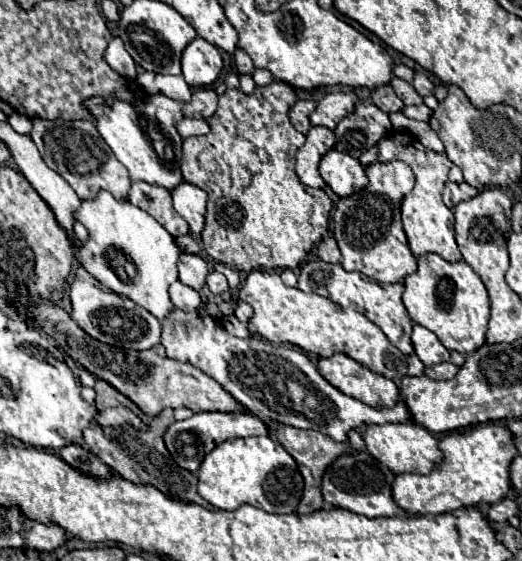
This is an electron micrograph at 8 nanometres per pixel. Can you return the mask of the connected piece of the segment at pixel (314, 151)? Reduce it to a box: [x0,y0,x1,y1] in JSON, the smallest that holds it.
[296,126,336,190]

